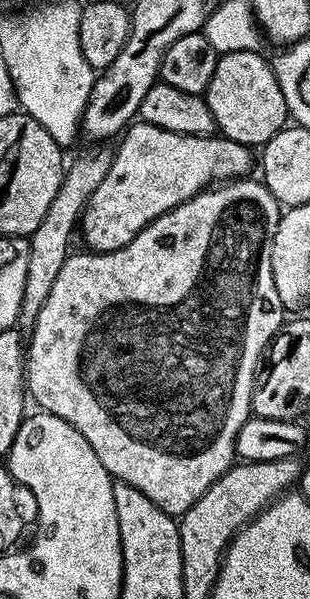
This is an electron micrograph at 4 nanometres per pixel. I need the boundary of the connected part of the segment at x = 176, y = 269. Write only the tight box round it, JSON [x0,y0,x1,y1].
[25,178,287,518]

